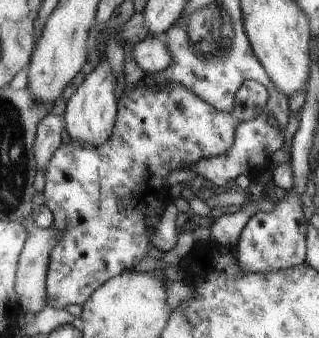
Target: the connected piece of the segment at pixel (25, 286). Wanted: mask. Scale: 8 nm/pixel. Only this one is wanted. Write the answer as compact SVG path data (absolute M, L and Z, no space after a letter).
M32 216L23 224L28 231L28 241L24 251L21 253L21 260L17 271L17 294L21 298L23 316L33 316L48 305L46 279L48 275L50 255L56 247L56 243L62 238L61 231L54 225L42 229L35 225Z

